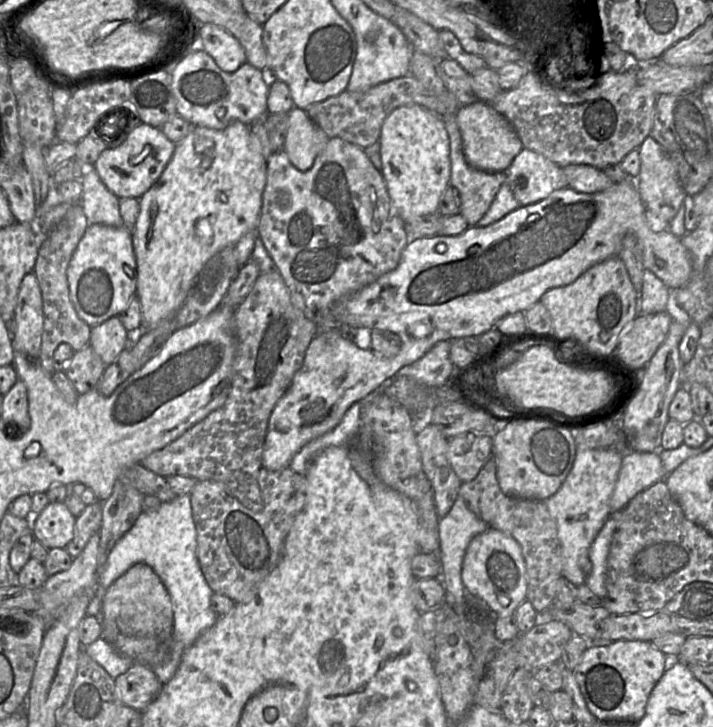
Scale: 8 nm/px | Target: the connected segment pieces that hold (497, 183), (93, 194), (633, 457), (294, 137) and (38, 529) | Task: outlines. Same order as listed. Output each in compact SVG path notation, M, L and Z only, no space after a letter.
M456 114L441 116L450 141L450 184L456 190L460 214L466 219L469 226L477 225L495 199L501 185L506 182L504 172L487 172L472 167L466 160L463 152L462 137L456 121Z
M88 168L80 180L83 190L79 204L88 225L123 226L119 198L104 185L96 170Z
M658 452L624 453L618 479L610 499L610 515L622 510L639 492L665 480Z
M294 106L288 113L288 119L283 149L297 169L306 171L325 148L329 137L311 120L305 109Z
M49 503L38 515L32 515L31 531L47 549L66 548L74 536L76 516L66 504Z

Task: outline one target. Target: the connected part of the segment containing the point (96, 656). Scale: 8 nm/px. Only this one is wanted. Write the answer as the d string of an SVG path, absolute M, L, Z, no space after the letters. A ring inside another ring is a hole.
M98 638L84 647L85 652L113 678L125 673L134 663L130 658L120 654L104 638Z

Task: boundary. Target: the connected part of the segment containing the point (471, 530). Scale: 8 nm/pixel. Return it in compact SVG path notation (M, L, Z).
M457 497L450 511L439 520L439 560L442 566L441 581L447 593L447 604L465 604L465 588L462 582L462 564L466 550L471 540L488 529L488 524L478 518L465 504L461 497Z

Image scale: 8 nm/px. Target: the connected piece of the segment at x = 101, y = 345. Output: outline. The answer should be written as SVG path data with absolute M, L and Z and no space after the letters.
M113 316L92 327L89 345L108 366L129 347L135 335L126 330L120 316Z

